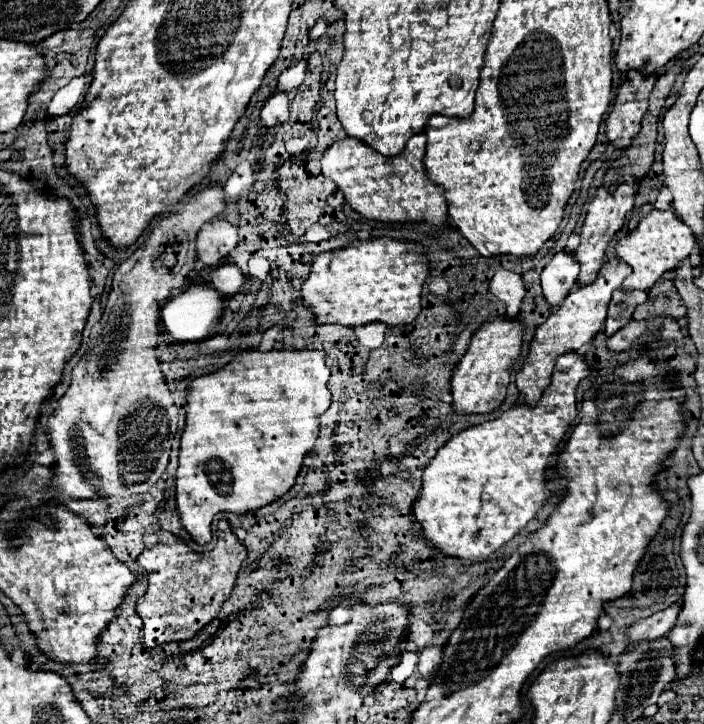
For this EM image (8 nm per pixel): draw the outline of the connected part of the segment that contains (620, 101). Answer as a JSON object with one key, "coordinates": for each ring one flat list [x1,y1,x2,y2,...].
{"coordinates":[[629,72,629,80,617,90,615,104,605,120,607,140,615,148,629,148,631,140,641,130,641,118,647,112,647,96,653,90,657,76]]}

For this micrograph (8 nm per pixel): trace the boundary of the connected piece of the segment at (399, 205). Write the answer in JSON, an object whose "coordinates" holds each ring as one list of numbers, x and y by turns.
{"coordinates":[[415,134,401,156,387,158,361,140,345,138,323,152,321,168,343,192,347,204,363,218,379,222,429,222,443,230,447,226,447,204,443,200,443,190,425,174,425,142,425,134]]}

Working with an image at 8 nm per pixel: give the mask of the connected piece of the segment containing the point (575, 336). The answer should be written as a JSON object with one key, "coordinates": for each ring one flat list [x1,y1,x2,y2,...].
{"coordinates":[[605,262,605,266,601,268,601,272,593,284,577,286,577,290,573,290,563,300,563,304,537,328,535,338,533,338,531,348,529,348,529,356,525,360,525,366,515,376,517,390,519,390,519,394,523,394,527,406,535,406,539,402,543,390,549,386,555,360,565,352,579,350,583,344,587,344,591,338,595,338,597,332,603,330,603,322,607,316,607,306,609,306,611,294,613,294,613,290,621,288,623,280,629,274,631,274,631,268,627,268,627,264]]}

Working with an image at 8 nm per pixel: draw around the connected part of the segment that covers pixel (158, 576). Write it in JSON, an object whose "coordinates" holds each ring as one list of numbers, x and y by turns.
{"coordinates":[[221,520,221,536,215,550,205,554,191,552,181,538,169,532,147,534,143,536,143,544,145,550,137,558,149,578,147,594,137,600,137,614,143,620,145,632,143,644,145,648,155,648,167,642,191,640,219,614,223,602,231,596,247,550,225,520]]}

